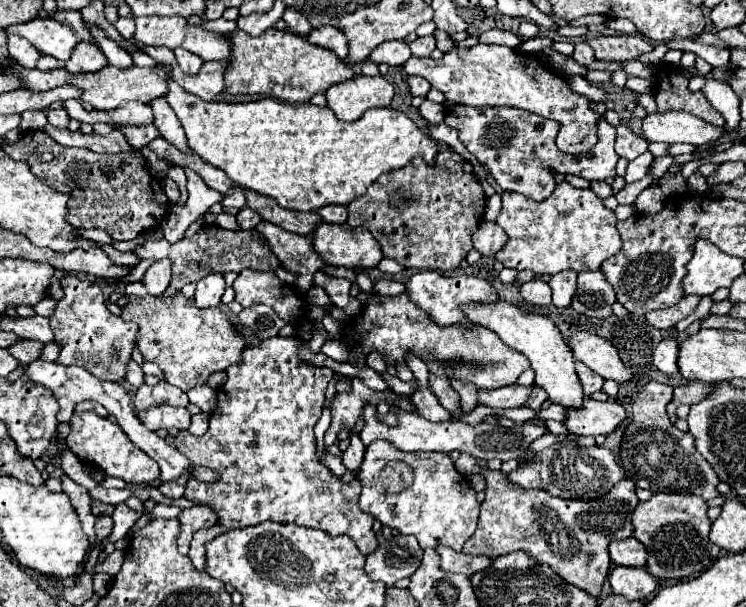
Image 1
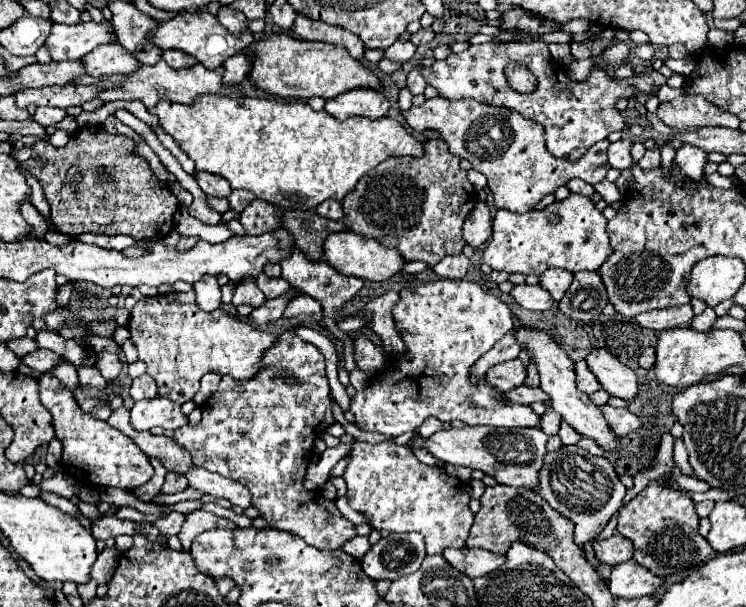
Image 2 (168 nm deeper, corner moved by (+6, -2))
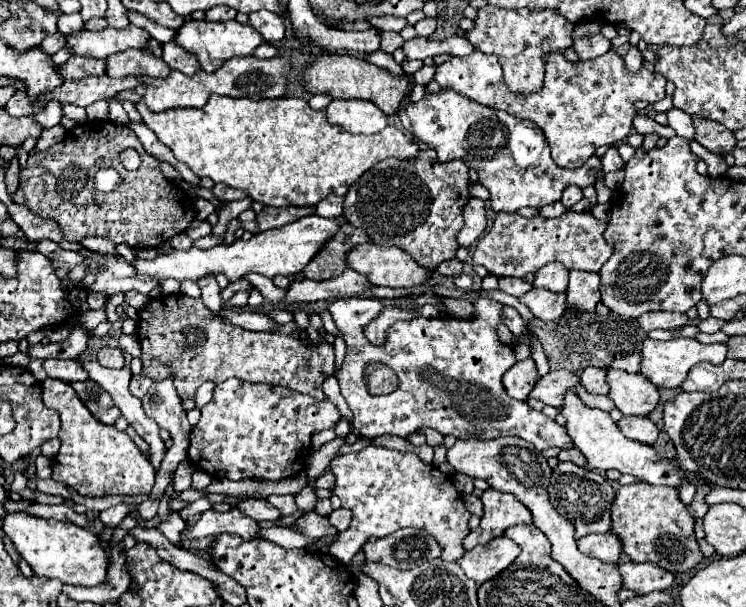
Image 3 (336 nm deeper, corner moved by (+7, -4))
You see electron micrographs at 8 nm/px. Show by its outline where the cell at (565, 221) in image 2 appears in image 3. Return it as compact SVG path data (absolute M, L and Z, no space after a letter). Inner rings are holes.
M565 210L559 218L523 218L519 214L497 214L493 228L481 236L473 254L473 264L481 264L495 276L523 278L529 272L537 272L549 262L561 262L567 270L599 272L607 262L613 248L603 240L605 222L597 220L591 212Z

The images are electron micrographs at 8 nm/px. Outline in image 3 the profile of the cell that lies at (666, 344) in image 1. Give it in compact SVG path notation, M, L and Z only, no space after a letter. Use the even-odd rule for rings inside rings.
M629 354L625 358L619 358L611 364L611 368L617 370L625 370L625 372L639 372L639 364L641 364L641 354Z

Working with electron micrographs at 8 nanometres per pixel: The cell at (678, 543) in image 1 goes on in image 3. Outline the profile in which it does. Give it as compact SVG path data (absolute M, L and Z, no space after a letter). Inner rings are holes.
M643 482L623 486L611 508L611 532L619 536L623 552L633 562L653 562L667 572L679 574L695 568L703 560L693 532L693 516L681 502L677 488Z

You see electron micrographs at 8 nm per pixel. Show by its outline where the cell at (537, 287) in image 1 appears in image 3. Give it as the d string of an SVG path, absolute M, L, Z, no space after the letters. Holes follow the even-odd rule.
M531 288L527 294L519 298L521 304L525 304L533 316L539 320L555 320L565 312L565 294L555 294L545 288Z

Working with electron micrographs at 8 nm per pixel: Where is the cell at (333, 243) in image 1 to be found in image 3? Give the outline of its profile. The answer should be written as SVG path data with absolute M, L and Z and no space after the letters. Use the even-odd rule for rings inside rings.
M373 242L357 244L347 252L347 266L355 272L363 272L373 286L409 288L429 278L429 270L419 266L401 248L377 246Z

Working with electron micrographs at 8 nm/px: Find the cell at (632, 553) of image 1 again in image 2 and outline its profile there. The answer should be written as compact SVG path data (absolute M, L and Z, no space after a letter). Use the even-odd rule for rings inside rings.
M614 534L612 538L608 540L598 540L592 544L594 548L594 558L604 562L604 564L620 564L620 562L626 562L632 558L634 554L634 546L628 538L624 538L622 534Z

